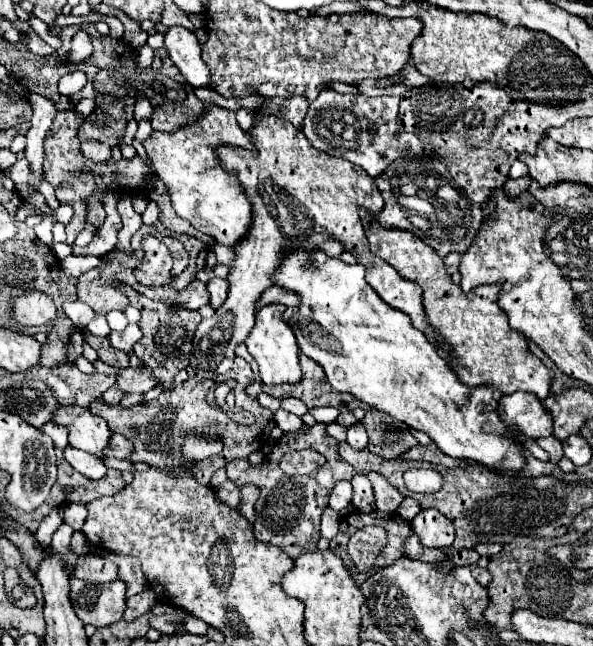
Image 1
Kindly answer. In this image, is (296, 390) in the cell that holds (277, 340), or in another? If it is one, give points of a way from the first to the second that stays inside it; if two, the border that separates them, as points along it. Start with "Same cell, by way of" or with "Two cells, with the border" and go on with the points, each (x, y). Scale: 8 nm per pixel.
Two cells, with the border (257, 377), (260, 377), (265, 385), (277, 388), (284, 384), (300, 382), (302, 379), (300, 354)

